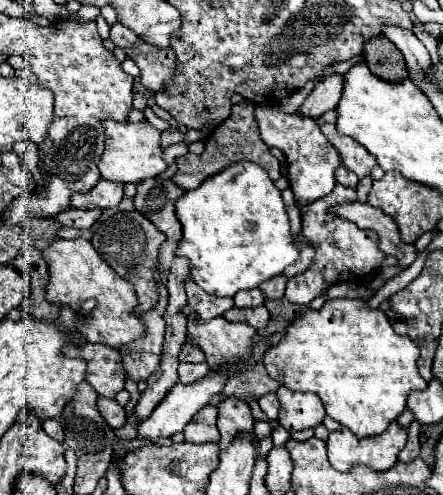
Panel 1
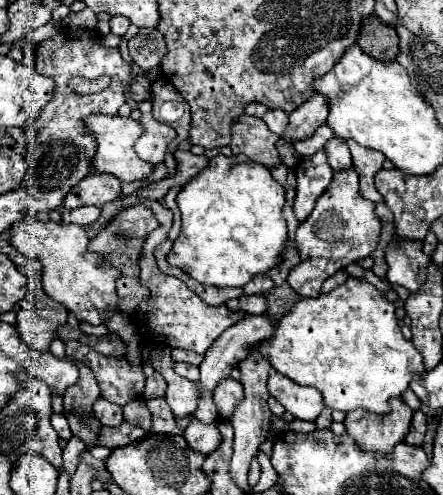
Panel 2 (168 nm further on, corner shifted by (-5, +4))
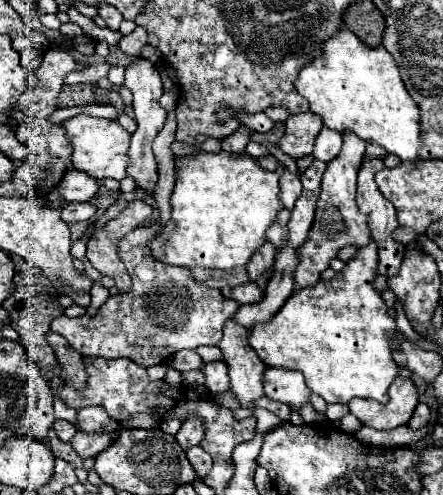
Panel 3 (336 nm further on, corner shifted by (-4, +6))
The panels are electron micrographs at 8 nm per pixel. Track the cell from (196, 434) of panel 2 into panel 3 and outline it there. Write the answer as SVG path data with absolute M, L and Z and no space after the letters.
M195 445L195 447L187 449L187 459L189 459L191 465L195 467L199 479L203 479L203 477L207 475L207 471L211 469L211 463L213 463L211 457L209 457L209 453L207 453L201 445Z

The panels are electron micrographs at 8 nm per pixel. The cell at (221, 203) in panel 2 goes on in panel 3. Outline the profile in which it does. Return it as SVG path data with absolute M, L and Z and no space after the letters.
M199 151L177 159L171 221L153 237L151 253L161 263L187 269L245 267L253 253L267 241L265 233L283 209L279 193L279 173L263 169L245 153Z

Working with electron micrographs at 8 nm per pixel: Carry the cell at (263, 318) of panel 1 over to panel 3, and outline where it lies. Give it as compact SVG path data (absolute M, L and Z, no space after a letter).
M247 283L247 285L237 285L237 287L227 287L223 289L223 295L227 299L235 299L237 303L241 305L247 305L247 303L259 303L263 293L259 291L259 287L255 283Z

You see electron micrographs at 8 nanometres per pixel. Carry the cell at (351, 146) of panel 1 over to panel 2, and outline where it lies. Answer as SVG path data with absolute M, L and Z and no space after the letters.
M346 141L348 147L350 147L350 153L352 153L352 163L354 163L354 169L360 177L360 193L364 199L370 199L374 203L382 203L382 195L376 191L374 187L374 175L382 169L382 163L384 163L384 155L380 151L374 151L374 149L368 149L368 147L360 147L356 141Z

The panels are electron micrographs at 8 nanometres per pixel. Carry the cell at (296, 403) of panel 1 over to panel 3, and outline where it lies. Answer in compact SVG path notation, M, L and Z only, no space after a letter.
M267 367L263 387L265 387L265 395L269 399L281 401L281 403L295 407L295 409L307 405L309 397L311 397L311 391L307 389L303 375L295 373L295 371Z

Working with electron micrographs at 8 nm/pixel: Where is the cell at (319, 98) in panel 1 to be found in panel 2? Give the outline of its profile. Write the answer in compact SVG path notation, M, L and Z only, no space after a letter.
M312 95L308 103L290 113L290 121L284 131L284 141L300 141L314 135L314 131L326 123L328 103L322 95Z

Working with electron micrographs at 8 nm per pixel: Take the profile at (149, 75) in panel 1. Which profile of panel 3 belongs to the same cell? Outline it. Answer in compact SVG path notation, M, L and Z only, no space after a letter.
M137 27L131 35L125 35L119 41L119 49L129 57L141 57L145 45L147 45L147 31L143 27Z

